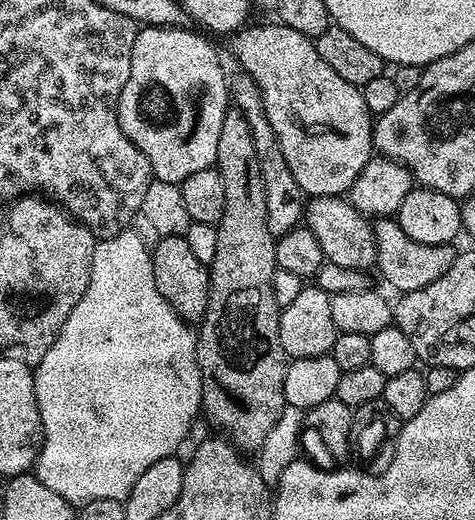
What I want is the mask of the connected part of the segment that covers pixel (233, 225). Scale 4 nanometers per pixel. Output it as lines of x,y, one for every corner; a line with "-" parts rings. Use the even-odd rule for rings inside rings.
234,108
225,112
225,120
221,120
221,136
217,140
217,160
215,166
218,169
221,180
225,180
225,212
221,216
219,225
215,227
217,232
217,253
209,267
211,283
209,284
209,300
207,311
197,326
197,337
195,339
195,351
197,352
197,364
203,377
203,405
202,413
216,426
216,431
222,432
233,443
240,452
257,452
265,444
265,436
273,429
273,424
281,416
283,407
287,405
285,400
285,372
287,371
288,357
285,348
281,348
281,332
279,331
279,312
281,307
273,296
273,276
276,272
275,265
275,237
269,232
269,220
265,216
265,184
261,180
261,164
257,160
257,148
253,144
253,132
249,132
249,124
245,116

